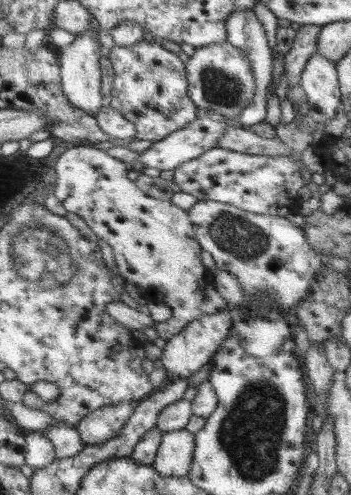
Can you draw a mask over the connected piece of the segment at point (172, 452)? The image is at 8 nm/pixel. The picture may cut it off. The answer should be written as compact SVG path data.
M177 430L164 434L163 444L154 466L164 476L187 476L196 461L197 435L193 431Z

